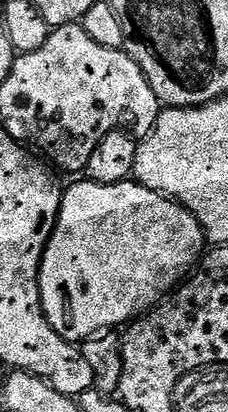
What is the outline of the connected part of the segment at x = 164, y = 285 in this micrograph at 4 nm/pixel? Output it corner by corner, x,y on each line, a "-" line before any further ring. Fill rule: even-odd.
135,181
114,185
83,182
61,194
56,228
40,262
44,316
63,339
77,345
91,340
97,333
123,328
151,311
188,278
206,251
202,225
176,200
154,193

